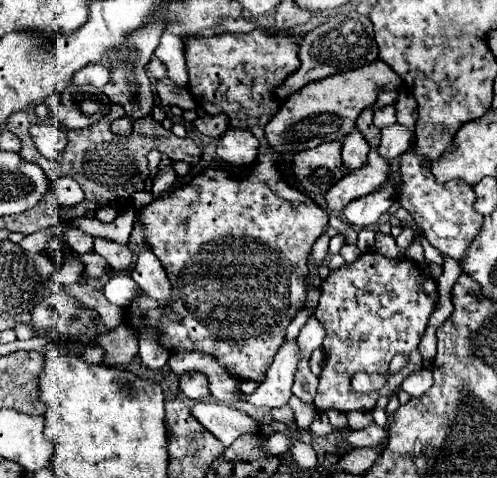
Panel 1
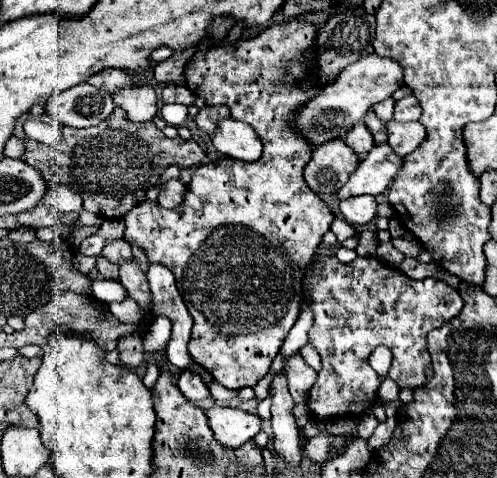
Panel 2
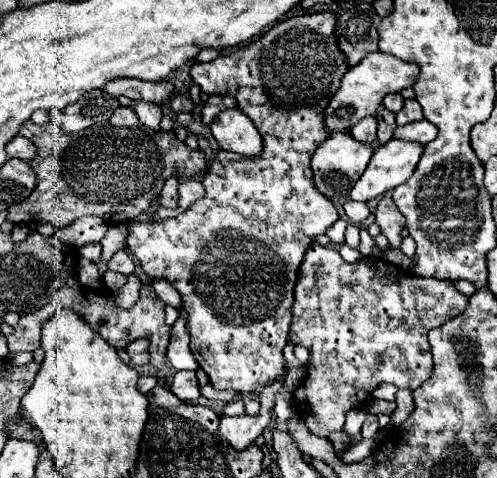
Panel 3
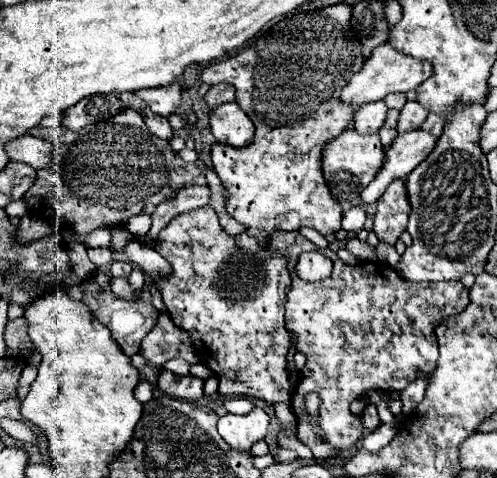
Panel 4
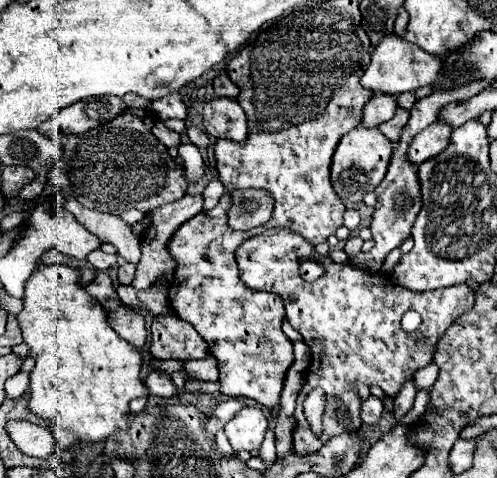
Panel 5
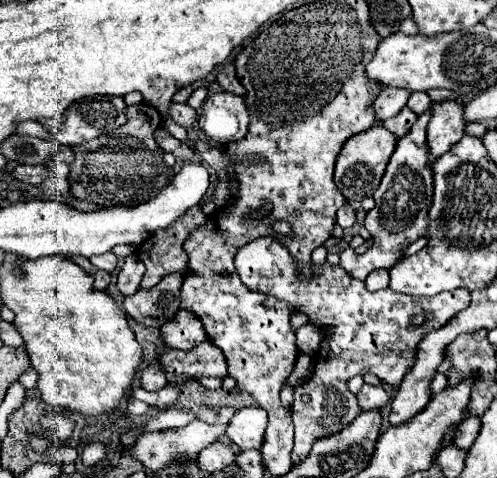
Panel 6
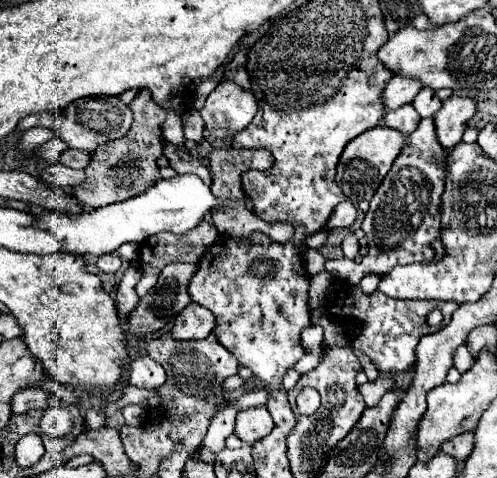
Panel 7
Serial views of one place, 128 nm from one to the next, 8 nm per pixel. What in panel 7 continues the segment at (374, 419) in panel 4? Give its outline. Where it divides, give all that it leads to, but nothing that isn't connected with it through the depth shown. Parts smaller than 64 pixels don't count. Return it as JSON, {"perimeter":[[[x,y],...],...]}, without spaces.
{"perimeter":[[[380,376],[380,378],[376,378],[374,382],[366,382],[366,384],[362,384],[358,390],[360,390],[362,400],[366,402],[366,406],[376,406],[378,400],[380,400],[390,388],[394,388],[394,386],[396,386],[396,382],[394,382],[392,378],[384,378],[384,376]]]}

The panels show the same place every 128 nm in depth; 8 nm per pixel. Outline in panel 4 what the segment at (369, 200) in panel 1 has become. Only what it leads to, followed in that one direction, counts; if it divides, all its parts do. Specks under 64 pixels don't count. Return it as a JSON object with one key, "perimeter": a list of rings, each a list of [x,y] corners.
{"perimeter":[[[354,206],[354,208],[350,208],[350,210],[344,214],[344,218],[342,218],[342,228],[344,228],[346,232],[350,232],[350,234],[356,234],[358,230],[364,228],[364,220],[366,220],[366,214],[364,214],[362,206]]]}

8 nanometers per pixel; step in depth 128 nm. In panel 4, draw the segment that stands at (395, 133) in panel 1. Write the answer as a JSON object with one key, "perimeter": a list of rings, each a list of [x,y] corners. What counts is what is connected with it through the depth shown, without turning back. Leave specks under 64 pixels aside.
{"perimeter":[[[430,112],[428,118],[424,120],[422,128],[434,136],[440,136],[440,132],[444,130],[444,124],[446,124],[446,116],[436,116],[436,112]]]}

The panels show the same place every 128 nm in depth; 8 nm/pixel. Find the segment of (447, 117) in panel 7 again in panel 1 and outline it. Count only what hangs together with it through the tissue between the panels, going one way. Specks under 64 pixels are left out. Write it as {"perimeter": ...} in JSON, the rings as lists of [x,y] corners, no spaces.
{"perimeter":[[[376,148],[370,150],[368,160],[356,168],[356,172],[348,172],[340,182],[336,182],[328,194],[326,202],[334,210],[342,210],[350,200],[372,194],[380,190],[390,180],[390,162],[384,160]]]}

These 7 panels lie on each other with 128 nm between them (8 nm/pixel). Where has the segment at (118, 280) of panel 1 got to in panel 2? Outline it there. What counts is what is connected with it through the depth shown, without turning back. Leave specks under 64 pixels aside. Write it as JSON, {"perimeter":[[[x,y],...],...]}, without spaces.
{"perimeter":[[[92,280],[92,294],[94,298],[98,298],[100,302],[122,302],[128,292],[126,288],[120,284],[120,282],[114,282],[114,280]]]}

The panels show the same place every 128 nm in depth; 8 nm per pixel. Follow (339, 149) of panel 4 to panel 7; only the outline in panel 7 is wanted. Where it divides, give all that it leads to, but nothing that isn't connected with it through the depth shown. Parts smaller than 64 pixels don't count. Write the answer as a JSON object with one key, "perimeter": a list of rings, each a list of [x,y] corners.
{"perimeter":[[[376,126],[364,134],[356,136],[352,142],[348,142],[348,146],[344,148],[344,152],[340,156],[338,174],[336,174],[336,182],[342,188],[346,200],[350,200],[352,204],[358,204],[360,200],[372,200],[374,192],[378,190],[384,176],[390,172],[390,168],[392,168],[394,160],[398,158],[398,154],[402,152],[404,144],[406,144],[406,136],[388,126]]]}

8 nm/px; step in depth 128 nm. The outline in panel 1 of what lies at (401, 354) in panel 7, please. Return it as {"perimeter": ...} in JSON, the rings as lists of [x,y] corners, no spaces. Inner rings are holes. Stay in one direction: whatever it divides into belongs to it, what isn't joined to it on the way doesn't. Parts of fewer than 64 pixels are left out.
{"perimeter":[[[366,252],[352,264],[332,270],[322,282],[316,318],[326,330],[322,342],[324,368],[314,398],[320,412],[326,412],[328,408],[336,408],[344,414],[352,410],[370,412],[376,406],[380,392],[358,394],[352,390],[350,380],[356,372],[386,376],[388,382],[382,388],[382,394],[390,394],[400,388],[404,378],[422,368],[418,346],[440,300],[438,284],[422,274],[424,272],[412,264],[412,260],[388,260],[378,252]],[[396,354],[406,354],[408,364],[400,372],[390,374],[388,366]]]}

